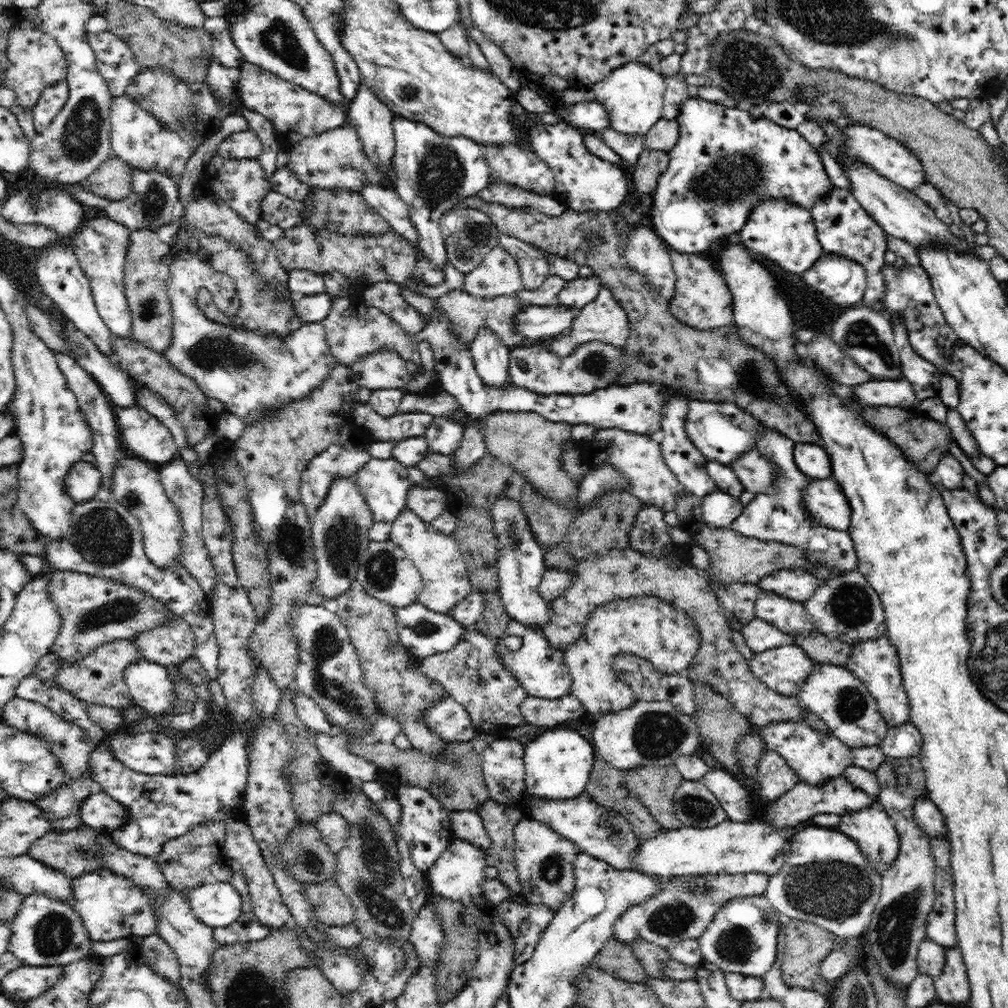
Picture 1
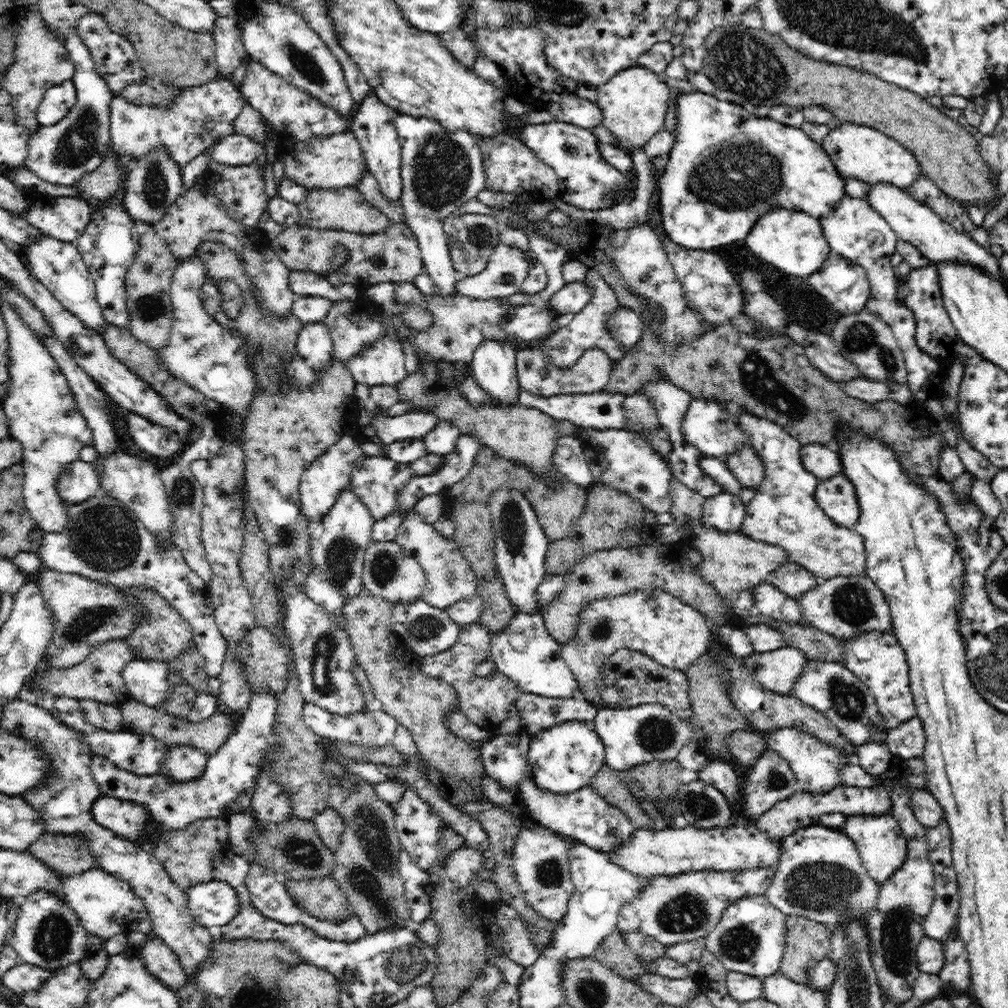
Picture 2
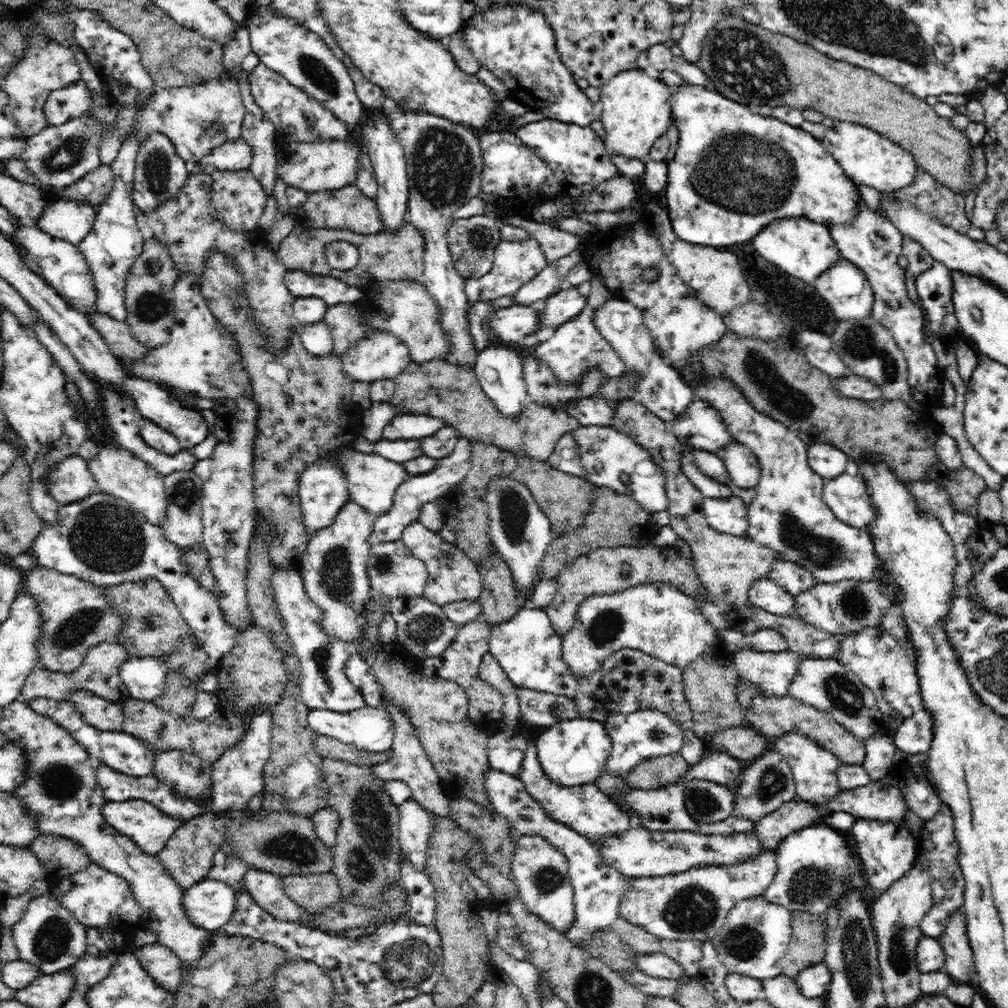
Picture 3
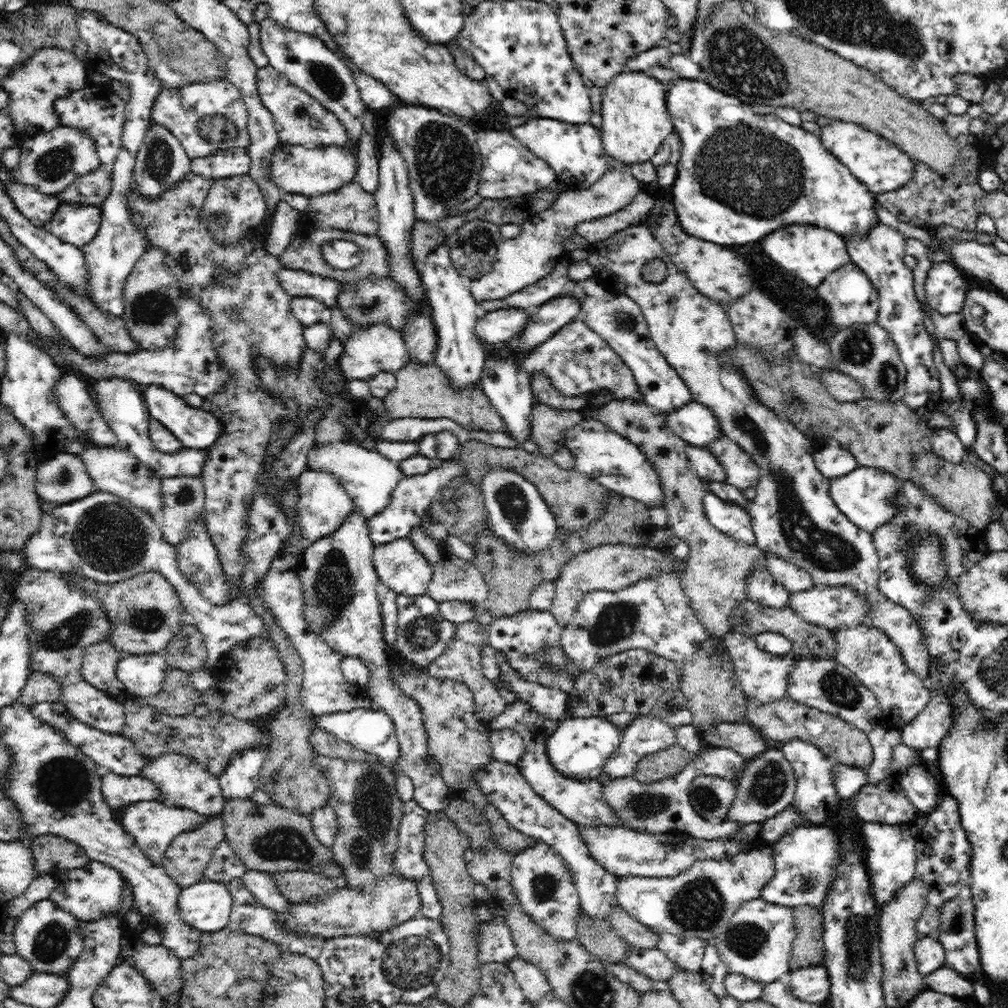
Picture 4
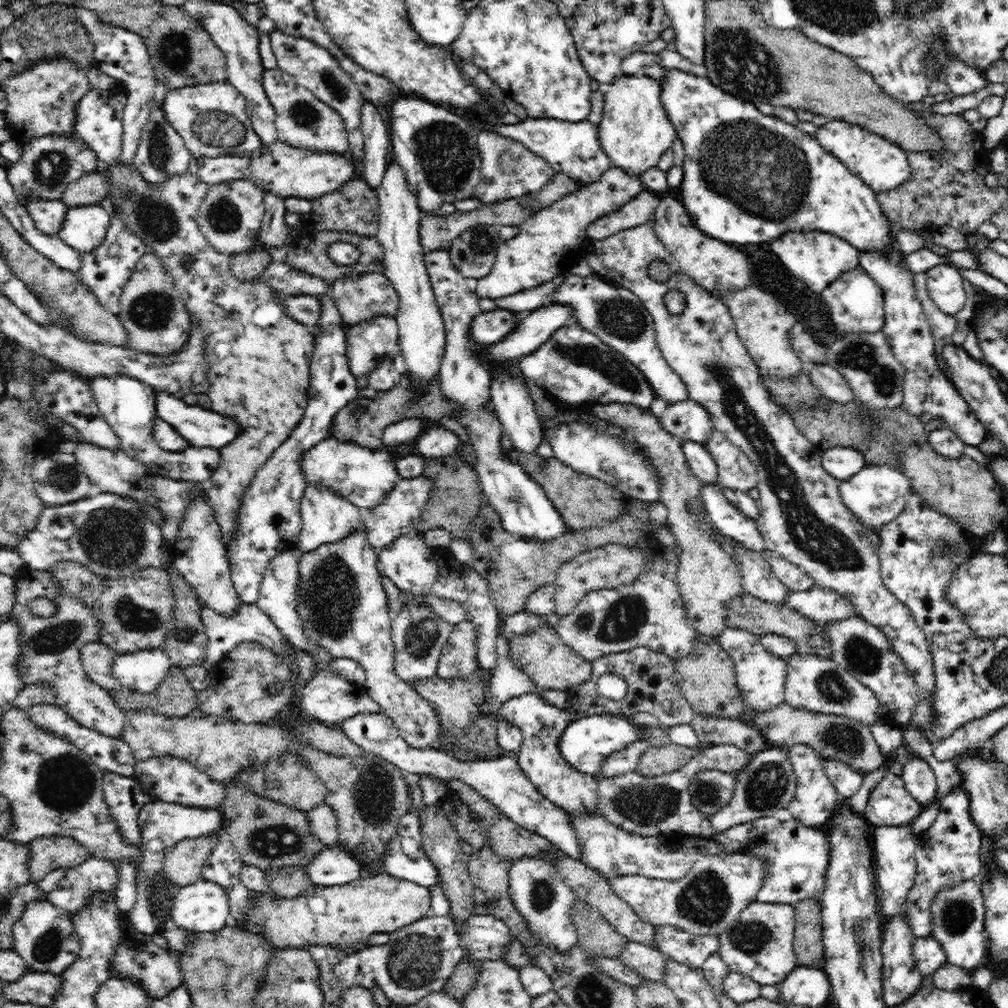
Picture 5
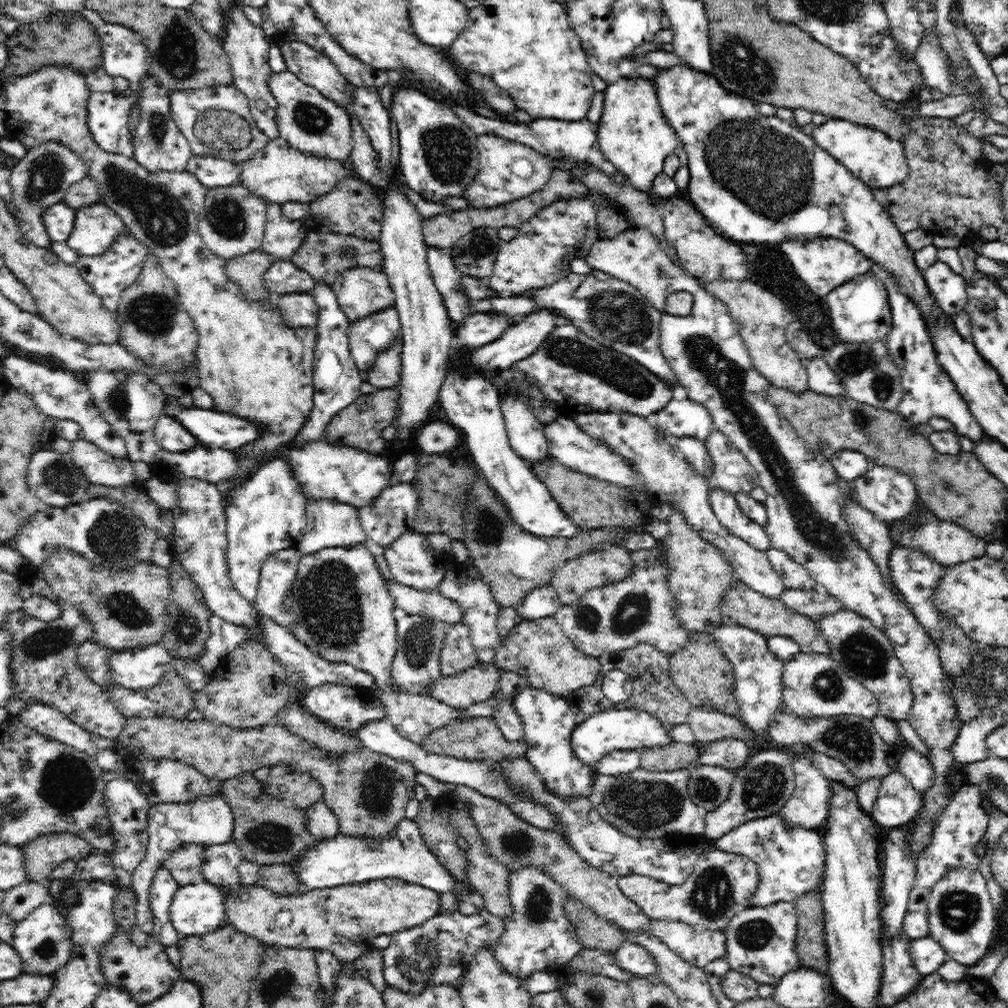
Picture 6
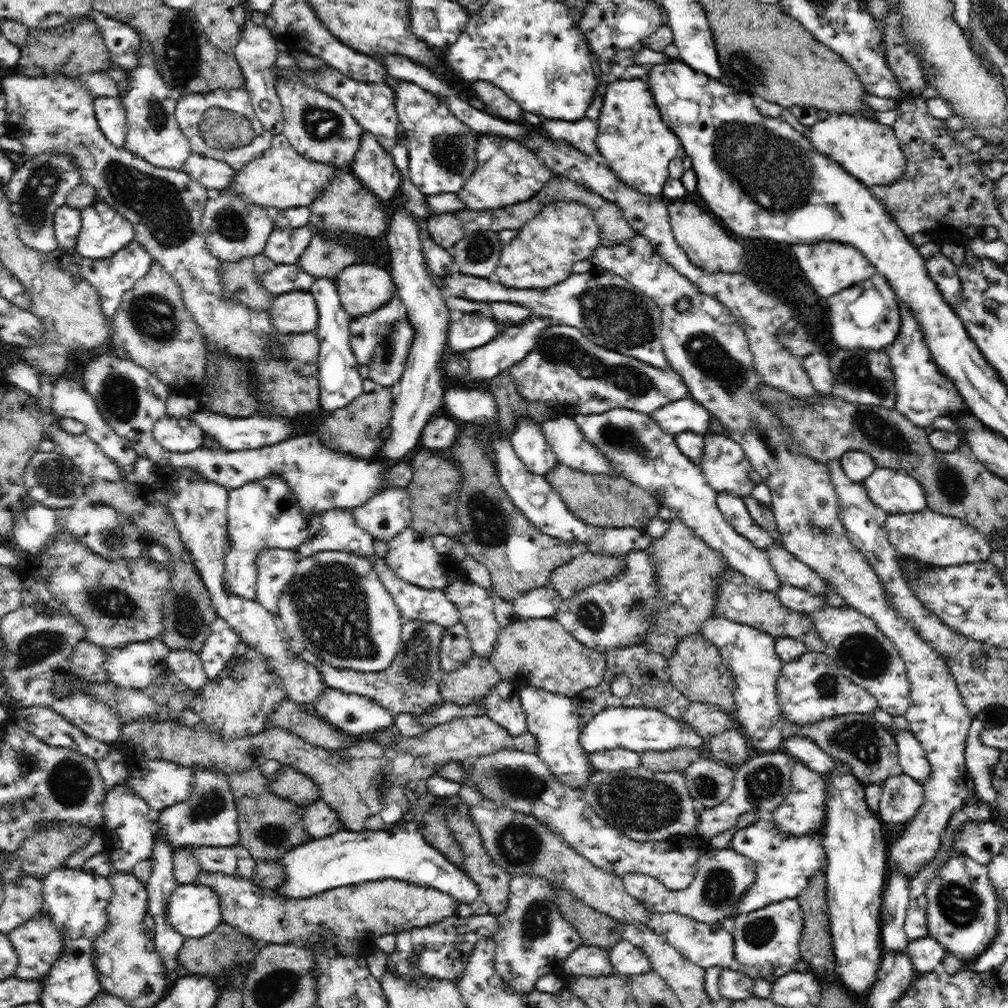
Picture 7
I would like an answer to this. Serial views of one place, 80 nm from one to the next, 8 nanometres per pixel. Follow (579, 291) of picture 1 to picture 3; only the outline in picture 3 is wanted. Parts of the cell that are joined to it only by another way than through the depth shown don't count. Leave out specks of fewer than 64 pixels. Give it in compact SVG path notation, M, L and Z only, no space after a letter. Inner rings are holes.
M566 285L546 299L544 308L538 312L538 329L561 325L580 313L586 304L588 298L580 294L578 286Z

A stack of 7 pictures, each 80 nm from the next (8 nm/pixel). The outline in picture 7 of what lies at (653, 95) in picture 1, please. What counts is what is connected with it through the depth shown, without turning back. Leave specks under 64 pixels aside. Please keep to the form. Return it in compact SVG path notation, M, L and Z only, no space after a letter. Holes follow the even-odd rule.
M617 79L608 83L602 97L602 110L596 120L598 134L595 143L599 154L628 187L659 201L665 200L664 184L670 178L669 164L682 151L682 146L678 135L664 123L646 80Z

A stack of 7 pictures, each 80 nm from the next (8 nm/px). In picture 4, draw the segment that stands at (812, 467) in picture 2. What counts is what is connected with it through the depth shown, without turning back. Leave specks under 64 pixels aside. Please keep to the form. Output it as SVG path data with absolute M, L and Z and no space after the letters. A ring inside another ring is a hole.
M818 443L817 449L813 452L813 459L817 469L830 479L846 476L858 468L854 455L833 443Z

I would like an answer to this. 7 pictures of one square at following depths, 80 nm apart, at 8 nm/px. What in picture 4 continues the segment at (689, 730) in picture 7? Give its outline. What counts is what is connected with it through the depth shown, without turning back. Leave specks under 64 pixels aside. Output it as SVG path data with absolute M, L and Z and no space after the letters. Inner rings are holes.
M572 717L561 721L558 730L549 736L549 756L558 772L569 778L594 778L603 773L609 757L620 748L620 728L606 718Z

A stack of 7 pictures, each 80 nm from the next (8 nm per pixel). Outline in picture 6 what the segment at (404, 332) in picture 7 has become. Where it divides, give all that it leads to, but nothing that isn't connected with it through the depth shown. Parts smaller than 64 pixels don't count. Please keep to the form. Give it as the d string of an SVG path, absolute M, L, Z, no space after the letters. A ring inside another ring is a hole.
M398 338L390 349L380 352L367 370L367 381L376 388L392 388L401 380L402 342Z

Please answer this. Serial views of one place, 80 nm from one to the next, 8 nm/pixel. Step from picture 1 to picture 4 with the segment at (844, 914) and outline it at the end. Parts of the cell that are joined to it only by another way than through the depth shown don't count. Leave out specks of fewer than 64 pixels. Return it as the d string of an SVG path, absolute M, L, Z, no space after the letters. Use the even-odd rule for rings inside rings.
M827 824L794 825L777 842L768 845L768 849L774 857L774 876L762 888L760 898L766 900L766 902L792 909L806 905L821 908L822 902L826 898L826 892L830 890L831 877L834 876L834 868L838 864L839 858L838 837L834 835L834 830L831 830Z

